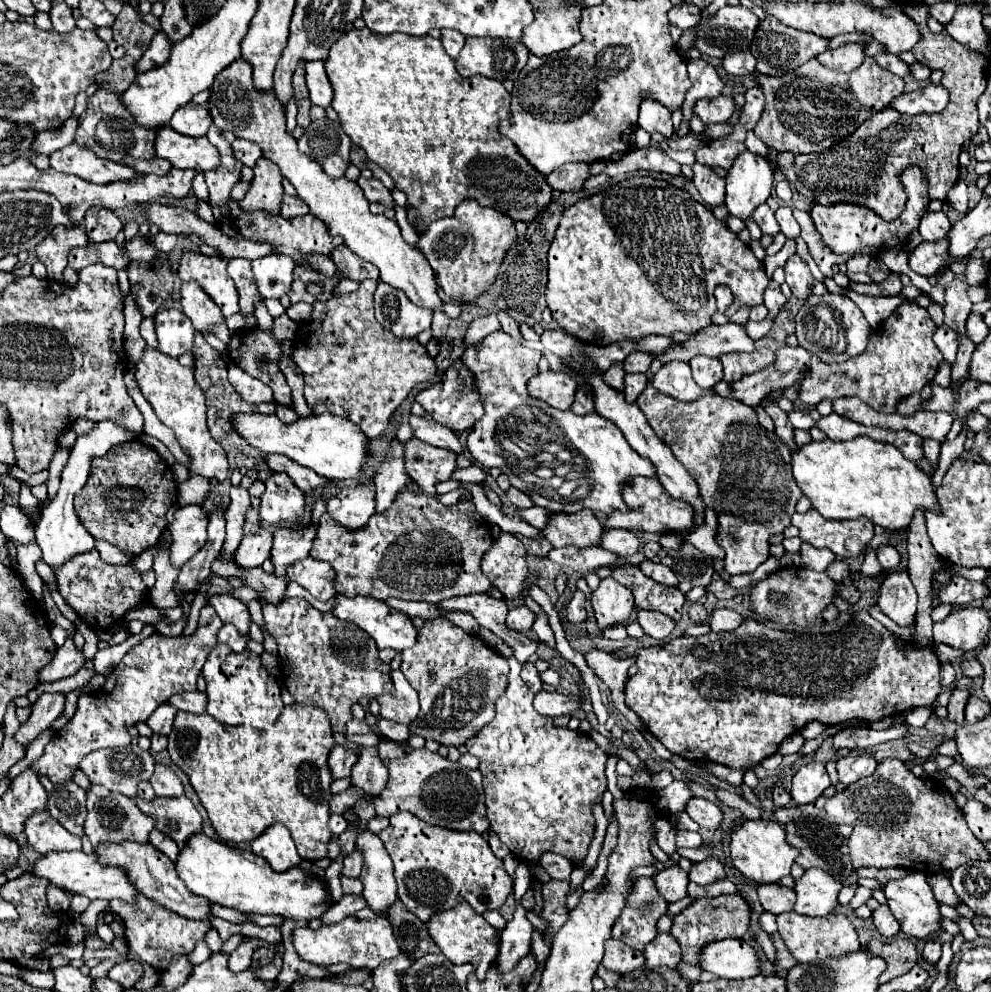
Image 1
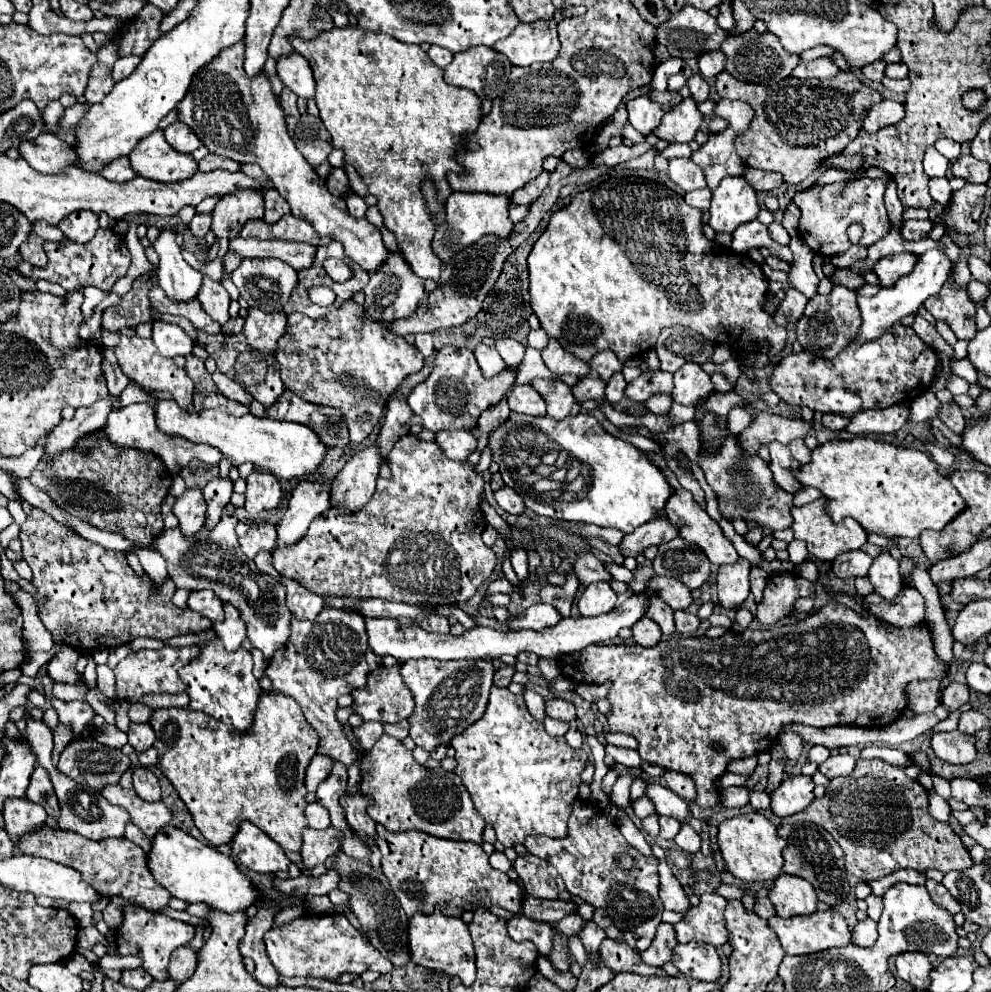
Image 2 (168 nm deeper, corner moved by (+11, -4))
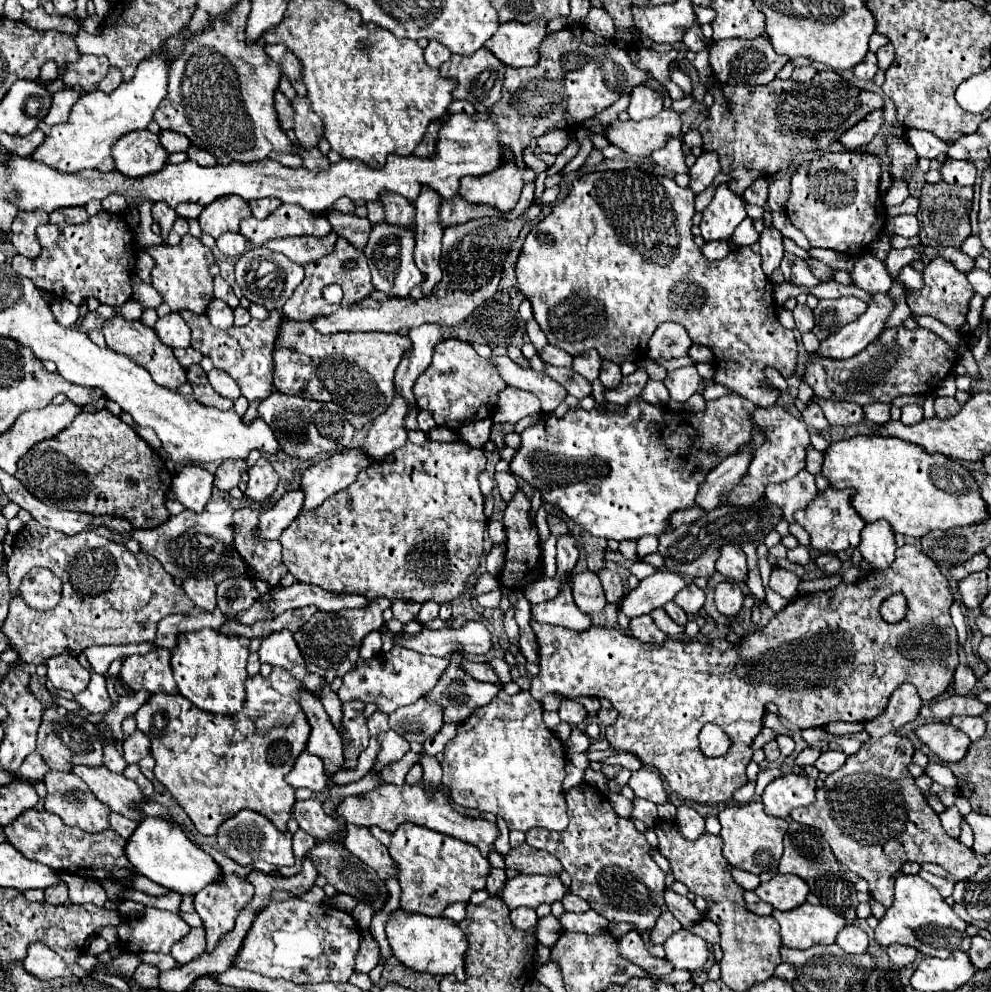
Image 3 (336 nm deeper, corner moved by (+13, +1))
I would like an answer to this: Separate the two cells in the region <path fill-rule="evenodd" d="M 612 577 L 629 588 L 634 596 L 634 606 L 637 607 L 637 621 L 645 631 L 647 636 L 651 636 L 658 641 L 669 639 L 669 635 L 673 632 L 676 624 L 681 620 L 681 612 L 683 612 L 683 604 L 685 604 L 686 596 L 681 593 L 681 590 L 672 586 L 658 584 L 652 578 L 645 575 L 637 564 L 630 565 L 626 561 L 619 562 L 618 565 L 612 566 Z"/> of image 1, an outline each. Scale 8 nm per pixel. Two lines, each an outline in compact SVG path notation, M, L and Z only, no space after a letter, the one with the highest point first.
M621 561L618 565L612 566L612 577L631 590L634 596L634 606L638 609L662 612L675 622L681 620L683 604L685 604L686 601L686 596L681 593L681 590L673 588L672 586L658 584L652 578L647 577L645 573L638 568L637 564L631 566L627 564L626 561Z
M640 609L638 611L637 621L639 621L639 625L641 625L647 636L651 636L651 638L658 641L669 639L669 635L676 626L674 620L662 612Z

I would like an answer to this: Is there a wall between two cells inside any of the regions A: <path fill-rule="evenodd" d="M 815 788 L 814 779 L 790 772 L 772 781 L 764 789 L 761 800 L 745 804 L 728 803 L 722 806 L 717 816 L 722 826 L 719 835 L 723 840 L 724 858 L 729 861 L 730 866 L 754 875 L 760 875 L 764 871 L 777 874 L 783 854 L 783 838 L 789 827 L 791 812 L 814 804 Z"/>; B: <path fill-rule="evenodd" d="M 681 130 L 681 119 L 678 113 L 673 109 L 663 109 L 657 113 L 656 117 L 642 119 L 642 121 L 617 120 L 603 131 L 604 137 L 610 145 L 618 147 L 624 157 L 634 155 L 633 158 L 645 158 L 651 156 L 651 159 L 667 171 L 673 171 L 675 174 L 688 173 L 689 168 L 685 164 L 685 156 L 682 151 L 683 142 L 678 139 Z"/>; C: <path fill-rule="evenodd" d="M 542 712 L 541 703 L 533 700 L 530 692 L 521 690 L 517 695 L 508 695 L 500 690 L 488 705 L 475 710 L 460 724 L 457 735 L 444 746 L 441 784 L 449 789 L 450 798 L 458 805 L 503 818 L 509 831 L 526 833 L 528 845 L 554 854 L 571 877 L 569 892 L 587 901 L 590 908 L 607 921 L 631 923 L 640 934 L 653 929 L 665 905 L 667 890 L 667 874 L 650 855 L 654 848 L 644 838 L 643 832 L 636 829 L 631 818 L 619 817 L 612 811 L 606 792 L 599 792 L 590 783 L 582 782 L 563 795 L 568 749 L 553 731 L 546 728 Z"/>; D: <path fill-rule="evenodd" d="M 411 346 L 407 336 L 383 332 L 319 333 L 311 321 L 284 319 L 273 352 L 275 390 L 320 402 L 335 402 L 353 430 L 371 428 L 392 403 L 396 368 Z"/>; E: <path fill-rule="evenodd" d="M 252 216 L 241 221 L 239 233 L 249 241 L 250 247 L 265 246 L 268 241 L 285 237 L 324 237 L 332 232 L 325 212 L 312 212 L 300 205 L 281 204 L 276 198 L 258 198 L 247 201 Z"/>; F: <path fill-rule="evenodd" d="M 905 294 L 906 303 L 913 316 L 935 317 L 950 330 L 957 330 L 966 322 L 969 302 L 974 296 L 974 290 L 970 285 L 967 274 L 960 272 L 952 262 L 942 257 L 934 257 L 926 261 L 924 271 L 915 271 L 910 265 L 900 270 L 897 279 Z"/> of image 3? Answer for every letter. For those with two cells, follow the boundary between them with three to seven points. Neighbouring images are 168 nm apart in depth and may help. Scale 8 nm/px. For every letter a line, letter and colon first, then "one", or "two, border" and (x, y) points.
A: two, border (761, 800), (763, 810), (767, 814), (784, 818), (788, 821)
B: two, border (677, 138), (671, 136), (659, 148), (656, 148), (651, 155)
C: two, border (564, 795), (568, 823), (562, 830), (557, 831), (543, 827), (533, 827), (524, 831)
D: one
E: two, border (280, 203), (263, 218), (252, 216)
F: two, border (921, 273), (920, 279), (922, 284), (920, 287), (906, 294)

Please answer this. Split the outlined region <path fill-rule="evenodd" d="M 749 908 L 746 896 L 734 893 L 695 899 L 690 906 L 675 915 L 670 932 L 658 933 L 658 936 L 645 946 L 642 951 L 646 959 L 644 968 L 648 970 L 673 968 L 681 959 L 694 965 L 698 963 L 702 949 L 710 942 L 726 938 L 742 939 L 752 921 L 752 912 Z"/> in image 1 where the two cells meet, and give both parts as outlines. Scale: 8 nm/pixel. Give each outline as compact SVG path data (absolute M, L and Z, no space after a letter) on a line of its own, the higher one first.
M730 893L713 898L695 899L690 906L675 915L670 933L679 941L682 959L690 965L697 964L702 949L710 942L726 938L742 939L752 921L746 896Z
M670 932L658 933L658 936L645 946L642 952L646 959L644 968L648 970L673 968L682 959L679 941Z

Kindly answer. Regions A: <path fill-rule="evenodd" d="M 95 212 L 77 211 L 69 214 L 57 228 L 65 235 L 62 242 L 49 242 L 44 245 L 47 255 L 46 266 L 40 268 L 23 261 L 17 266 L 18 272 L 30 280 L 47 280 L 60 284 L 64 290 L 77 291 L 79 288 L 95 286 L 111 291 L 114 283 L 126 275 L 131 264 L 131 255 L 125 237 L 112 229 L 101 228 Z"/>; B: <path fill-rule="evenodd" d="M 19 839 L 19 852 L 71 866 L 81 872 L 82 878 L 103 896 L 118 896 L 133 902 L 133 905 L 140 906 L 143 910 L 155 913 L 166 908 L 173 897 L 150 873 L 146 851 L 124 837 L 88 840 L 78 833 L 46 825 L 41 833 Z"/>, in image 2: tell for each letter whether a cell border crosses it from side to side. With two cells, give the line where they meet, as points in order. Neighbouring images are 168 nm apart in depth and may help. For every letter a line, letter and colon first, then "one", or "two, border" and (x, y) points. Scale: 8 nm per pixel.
A: two, border (100, 227), (88, 241), (83, 243), (65, 239)
B: one

